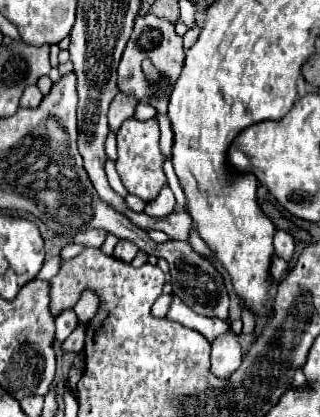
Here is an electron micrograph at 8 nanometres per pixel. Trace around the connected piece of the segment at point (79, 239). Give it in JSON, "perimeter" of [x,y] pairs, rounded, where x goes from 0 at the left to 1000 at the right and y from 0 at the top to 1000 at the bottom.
{"perimeter":[[[272,552],[272,556],[241,561],[228,576],[234,576],[241,585],[259,585],[259,590],[316,595],[322,580],[328,580],[328,571],[334,571],[334,561],[341,561],[341,556],[328,556],[328,552]]]}

